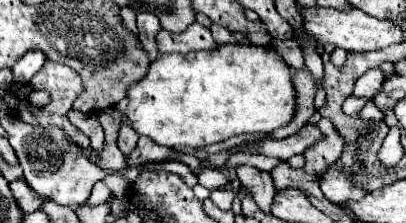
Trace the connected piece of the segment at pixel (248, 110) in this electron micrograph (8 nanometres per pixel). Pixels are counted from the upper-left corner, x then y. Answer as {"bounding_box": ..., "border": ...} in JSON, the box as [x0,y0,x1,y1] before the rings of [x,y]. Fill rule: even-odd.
{"bounding_box":[126,43,296,149],"border":[[[236,43],[236,45],[220,45],[216,49],[210,51],[196,51],[196,53],[172,53],[172,55],[160,55],[148,69],[146,77],[142,81],[138,81],[136,85],[132,85],[128,89],[128,109],[126,109],[126,117],[132,121],[132,127],[138,135],[146,135],[150,139],[154,139],[158,145],[164,147],[176,147],[176,145],[186,145],[192,149],[204,147],[204,145],[212,145],[212,143],[222,143],[234,135],[242,135],[242,133],[260,133],[260,135],[268,135],[278,127],[284,127],[292,121],[294,117],[294,109],[296,109],[296,89],[292,83],[292,71],[288,67],[288,63],[272,49],[272,45],[252,45],[252,43]]]}

